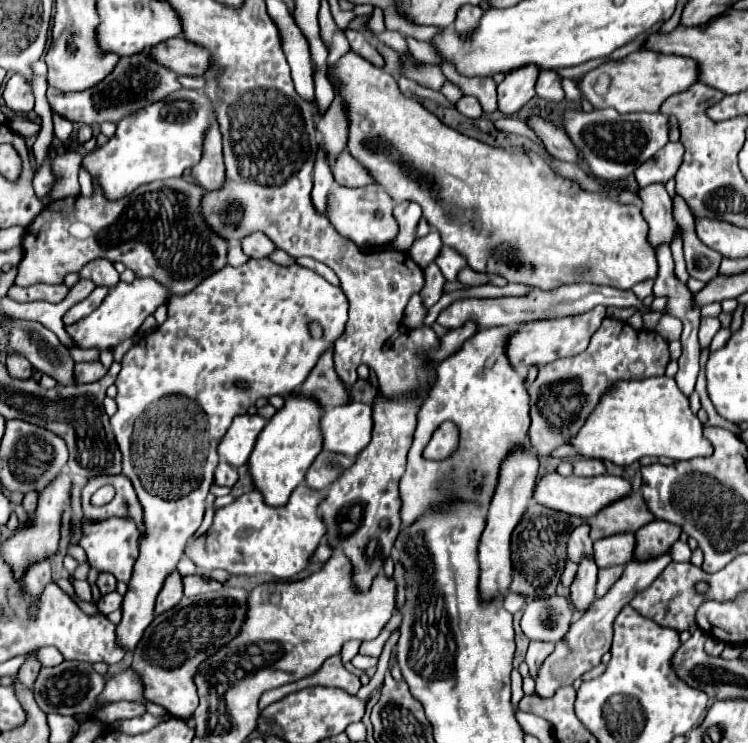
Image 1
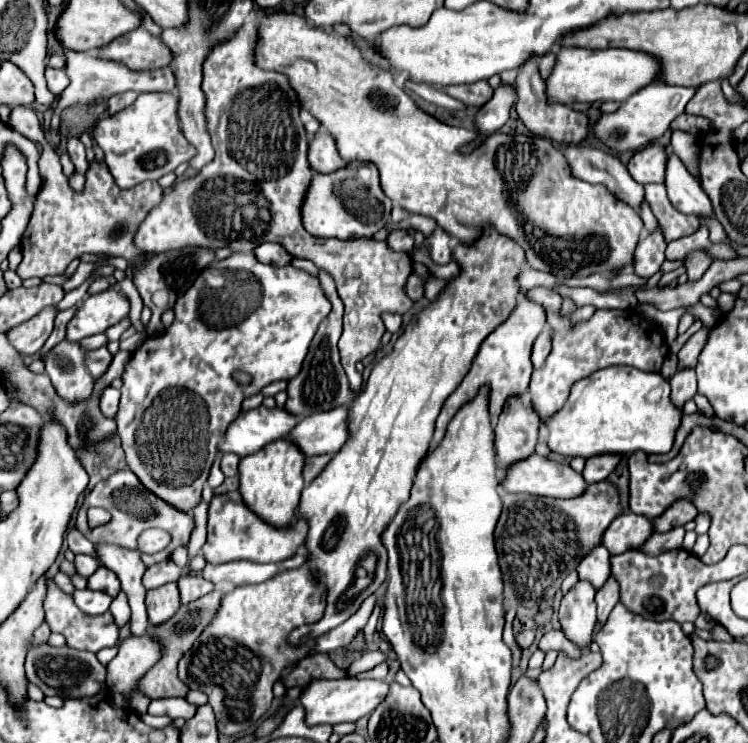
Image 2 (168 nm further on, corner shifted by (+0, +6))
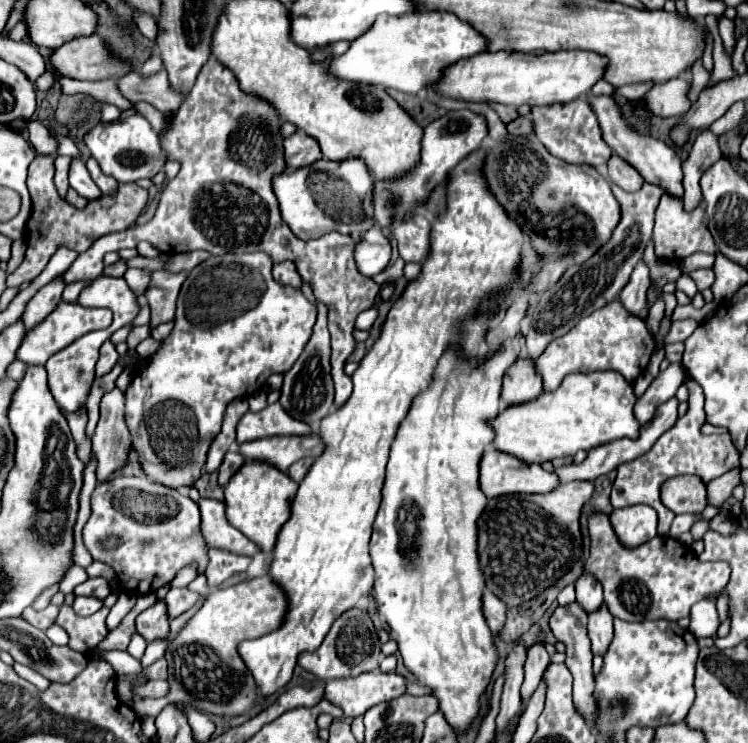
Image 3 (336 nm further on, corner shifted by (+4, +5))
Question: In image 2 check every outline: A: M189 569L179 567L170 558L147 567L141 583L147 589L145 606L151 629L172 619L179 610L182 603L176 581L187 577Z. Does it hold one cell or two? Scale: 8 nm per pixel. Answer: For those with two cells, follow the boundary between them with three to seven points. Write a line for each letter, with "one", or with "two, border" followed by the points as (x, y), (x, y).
A: two, border (175, 582), (170, 581), (147, 591)

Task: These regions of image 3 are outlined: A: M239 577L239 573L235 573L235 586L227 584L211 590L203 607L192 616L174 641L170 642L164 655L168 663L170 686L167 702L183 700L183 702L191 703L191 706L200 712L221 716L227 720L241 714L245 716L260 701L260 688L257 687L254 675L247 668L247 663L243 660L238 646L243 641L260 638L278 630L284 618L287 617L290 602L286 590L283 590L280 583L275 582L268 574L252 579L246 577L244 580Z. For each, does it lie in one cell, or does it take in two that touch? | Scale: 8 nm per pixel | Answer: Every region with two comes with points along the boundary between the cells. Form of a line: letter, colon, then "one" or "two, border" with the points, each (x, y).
A: one

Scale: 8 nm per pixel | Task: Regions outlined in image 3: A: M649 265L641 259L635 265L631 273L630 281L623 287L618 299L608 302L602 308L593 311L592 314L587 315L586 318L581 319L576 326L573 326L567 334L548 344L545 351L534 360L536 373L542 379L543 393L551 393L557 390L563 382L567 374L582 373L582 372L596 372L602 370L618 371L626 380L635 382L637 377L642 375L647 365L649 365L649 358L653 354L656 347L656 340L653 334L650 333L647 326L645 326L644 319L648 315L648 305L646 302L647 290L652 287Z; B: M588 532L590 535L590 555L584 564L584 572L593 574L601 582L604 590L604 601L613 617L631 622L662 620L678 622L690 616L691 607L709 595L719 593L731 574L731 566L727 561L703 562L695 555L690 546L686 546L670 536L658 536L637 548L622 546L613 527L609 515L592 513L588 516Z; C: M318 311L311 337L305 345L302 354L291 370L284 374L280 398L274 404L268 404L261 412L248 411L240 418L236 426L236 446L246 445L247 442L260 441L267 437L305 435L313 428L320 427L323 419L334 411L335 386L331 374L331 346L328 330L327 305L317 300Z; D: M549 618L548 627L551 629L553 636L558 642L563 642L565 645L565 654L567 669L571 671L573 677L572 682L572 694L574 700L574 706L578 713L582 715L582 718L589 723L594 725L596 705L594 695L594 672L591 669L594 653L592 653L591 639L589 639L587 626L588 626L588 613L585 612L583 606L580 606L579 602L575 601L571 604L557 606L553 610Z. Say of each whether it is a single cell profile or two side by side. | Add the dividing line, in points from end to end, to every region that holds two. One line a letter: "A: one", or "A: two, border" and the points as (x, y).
A: two, border (618, 298), (629, 311), (643, 319)
B: one
C: two, border (278, 401), (289, 414), (300, 421), (304, 421), (312, 428)
D: one

